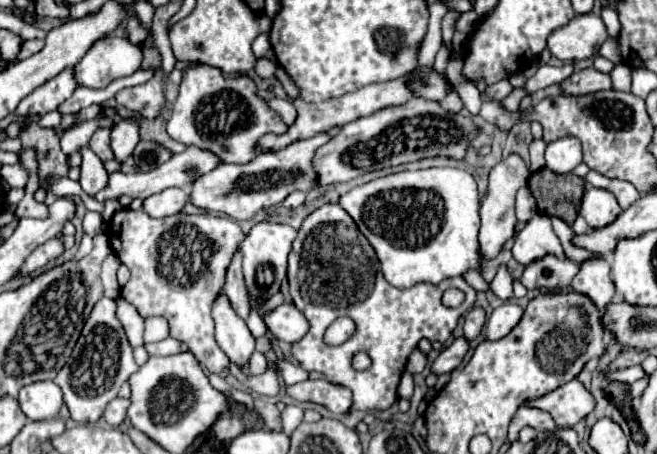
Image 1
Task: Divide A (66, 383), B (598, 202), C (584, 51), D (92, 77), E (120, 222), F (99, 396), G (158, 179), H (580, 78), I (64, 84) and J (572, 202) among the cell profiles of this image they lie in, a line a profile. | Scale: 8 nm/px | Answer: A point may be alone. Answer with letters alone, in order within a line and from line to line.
A F
B
C
D
E
G
H
I
J

